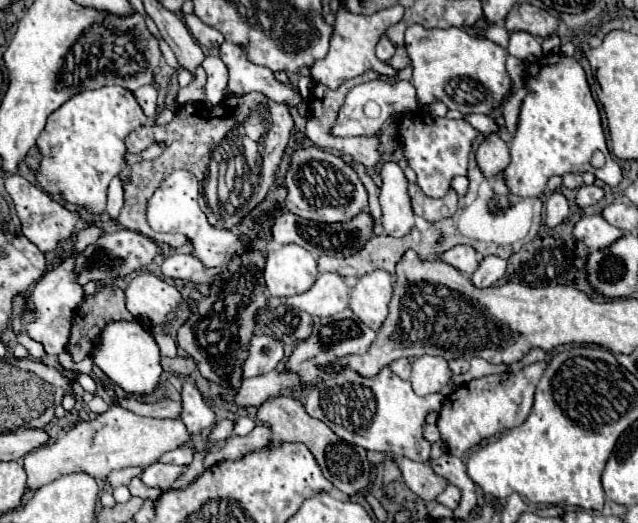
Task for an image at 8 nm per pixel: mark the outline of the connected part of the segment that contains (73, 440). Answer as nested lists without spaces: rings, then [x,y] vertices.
[[[111,405],[109,411],[97,415],[93,421],[83,425],[75,425],[65,439],[53,439],[35,451],[29,451],[23,457],[23,467],[27,471],[27,491],[35,491],[61,475],[85,471],[91,473],[95,479],[105,479],[111,471],[125,469],[125,467],[149,467],[155,463],[163,453],[173,451],[191,443],[191,433],[187,431],[183,421],[163,421],[137,415],[125,407]]]

